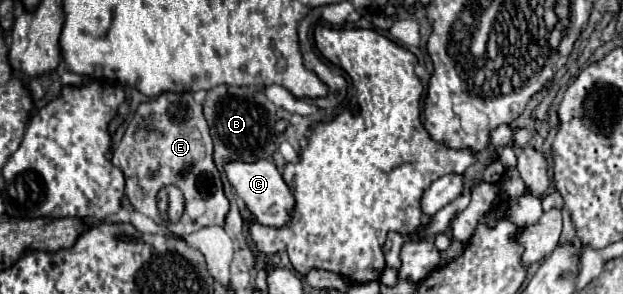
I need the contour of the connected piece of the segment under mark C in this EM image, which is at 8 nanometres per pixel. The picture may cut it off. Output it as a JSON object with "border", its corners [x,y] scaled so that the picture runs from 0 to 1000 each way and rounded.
{"border":[[[372,544],[372,551],[360,558],[360,578],[363,578],[366,619],[379,639],[382,667],[395,687],[398,714],[411,735],[411,748],[417,762],[453,769],[456,755],[462,755],[465,721],[472,707],[472,667],[437,544],[411,544],[411,551]]]}

